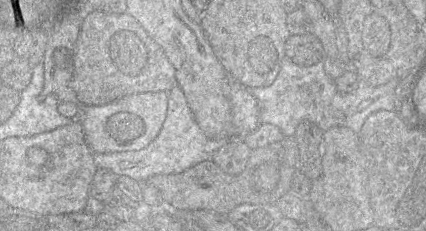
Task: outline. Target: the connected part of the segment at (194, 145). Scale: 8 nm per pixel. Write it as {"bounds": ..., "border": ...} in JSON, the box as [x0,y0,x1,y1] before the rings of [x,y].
{"bounds":[94,85,211,185],"border":[[[175,85],[167,95],[166,117],[157,136],[141,150],[94,153],[97,168],[107,168],[116,175],[128,176],[143,185],[154,175],[181,173],[210,157],[211,141],[198,126],[180,87]]]}

